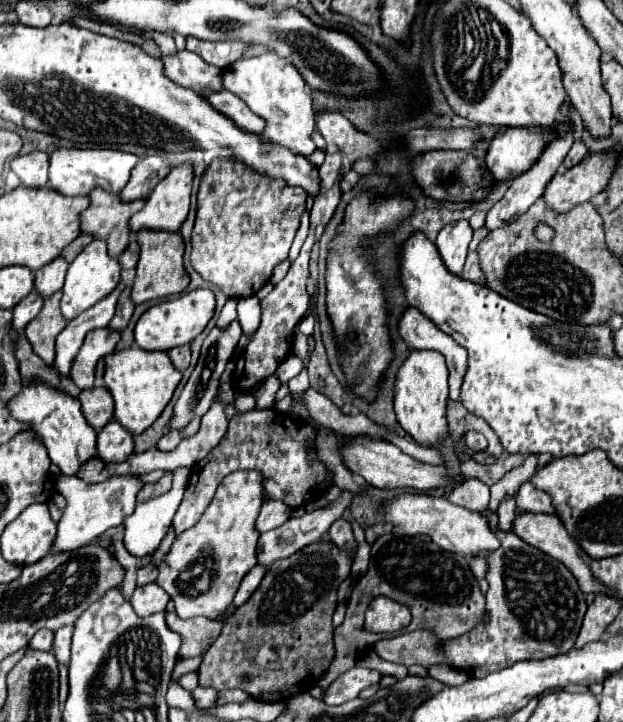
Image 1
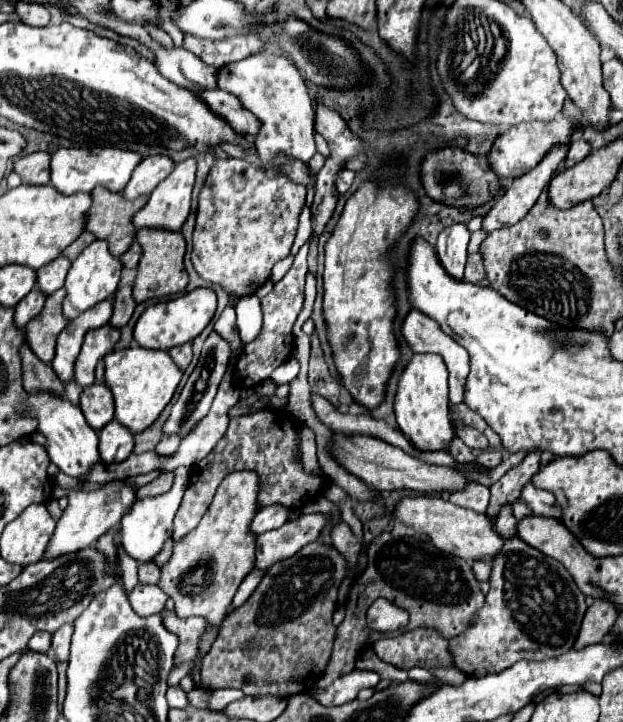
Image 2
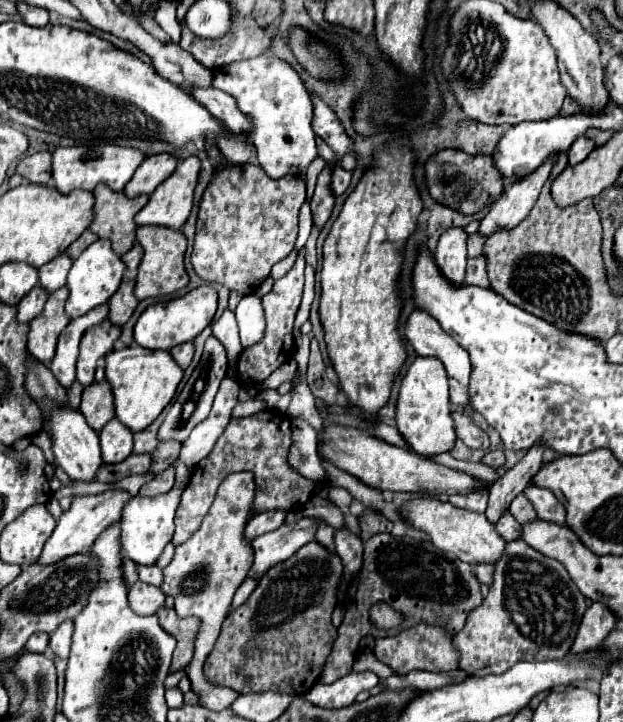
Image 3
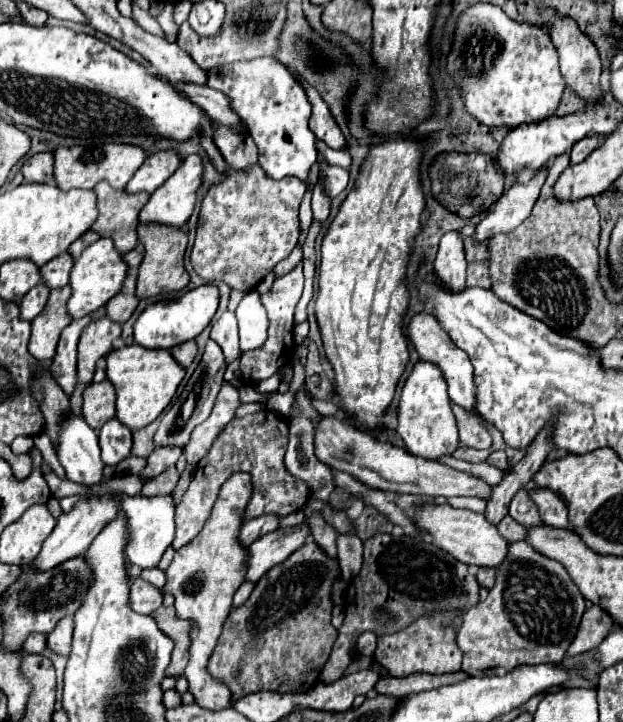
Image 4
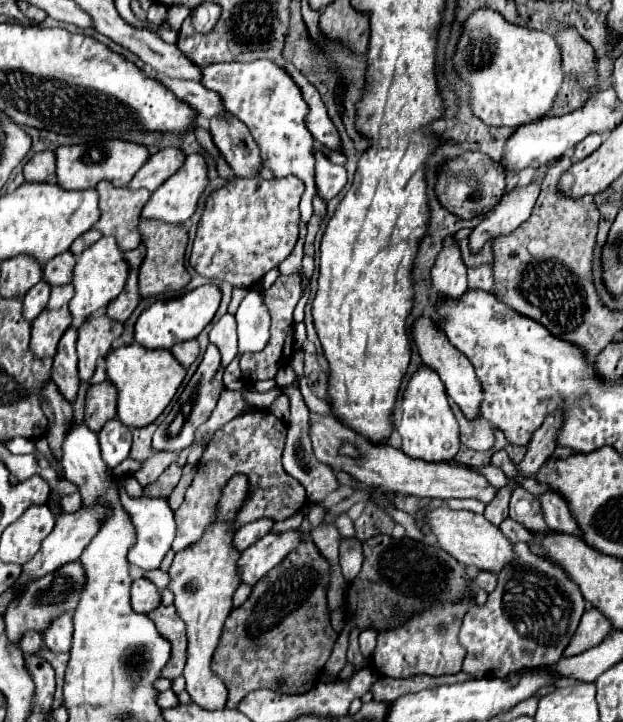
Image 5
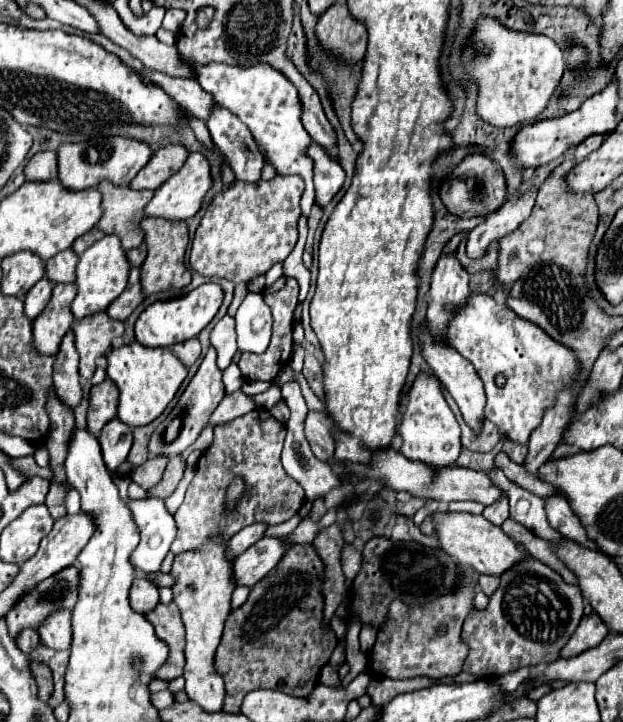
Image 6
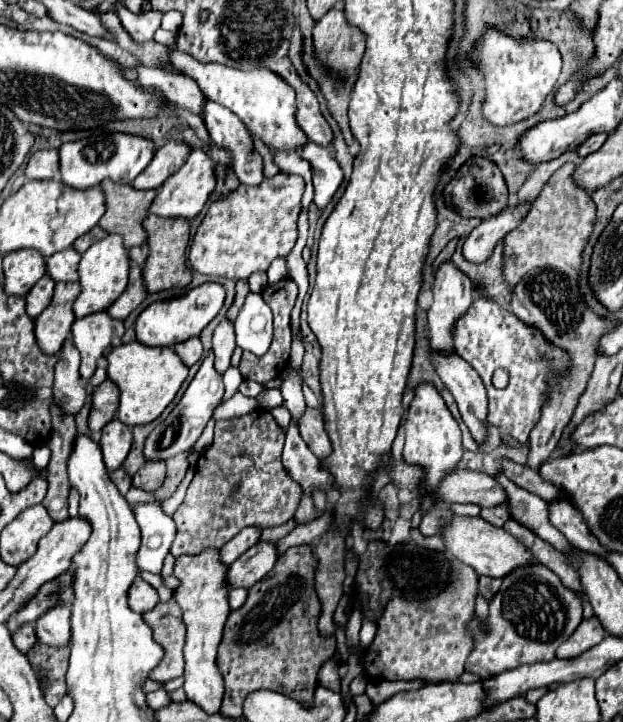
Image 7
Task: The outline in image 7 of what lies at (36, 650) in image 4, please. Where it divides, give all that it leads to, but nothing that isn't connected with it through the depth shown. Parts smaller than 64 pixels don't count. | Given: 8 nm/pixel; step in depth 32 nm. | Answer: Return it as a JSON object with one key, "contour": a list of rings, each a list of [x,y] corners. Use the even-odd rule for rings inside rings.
{"contour":[[[22,626],[22,628],[18,628],[18,630],[12,634],[12,640],[14,640],[14,646],[16,646],[20,652],[24,652],[24,654],[38,642],[36,632],[34,632],[32,626]]]}

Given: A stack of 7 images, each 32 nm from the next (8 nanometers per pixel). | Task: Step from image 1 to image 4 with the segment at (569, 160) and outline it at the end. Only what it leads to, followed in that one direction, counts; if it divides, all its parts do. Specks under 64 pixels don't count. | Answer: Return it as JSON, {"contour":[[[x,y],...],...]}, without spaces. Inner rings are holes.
{"contour":[[[586,136],[582,138],[580,142],[576,142],[576,146],[572,146],[572,152],[570,152],[570,162],[572,164],[578,164],[582,162],[592,150],[598,148],[598,136]]]}

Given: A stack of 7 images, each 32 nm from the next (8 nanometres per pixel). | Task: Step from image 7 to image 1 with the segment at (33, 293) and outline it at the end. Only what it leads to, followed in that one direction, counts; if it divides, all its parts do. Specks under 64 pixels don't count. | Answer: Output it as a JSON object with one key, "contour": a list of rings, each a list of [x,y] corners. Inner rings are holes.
{"contour":[[[32,290],[18,306],[14,306],[14,310],[12,310],[12,328],[14,328],[16,332],[24,332],[26,324],[28,324],[32,318],[36,318],[36,314],[40,312],[42,302],[44,302],[42,296],[36,294],[36,290]]]}

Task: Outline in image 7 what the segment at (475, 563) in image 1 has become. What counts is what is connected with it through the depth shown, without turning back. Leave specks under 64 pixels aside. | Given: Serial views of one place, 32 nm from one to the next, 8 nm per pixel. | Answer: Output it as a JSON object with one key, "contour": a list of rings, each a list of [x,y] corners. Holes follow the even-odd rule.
{"contour":[[[480,576],[480,594],[486,598],[486,600],[490,600],[496,592],[498,592],[498,588],[500,588],[500,578],[490,578],[490,576]]]}

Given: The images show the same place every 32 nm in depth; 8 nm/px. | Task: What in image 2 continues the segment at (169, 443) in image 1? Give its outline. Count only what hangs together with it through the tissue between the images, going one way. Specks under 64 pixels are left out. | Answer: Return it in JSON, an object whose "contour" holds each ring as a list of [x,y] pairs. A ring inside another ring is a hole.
{"contour":[[[174,434],[174,436],[164,436],[164,438],[158,442],[156,452],[158,452],[158,454],[164,454],[164,456],[174,454],[176,448],[178,448],[178,444],[180,444],[180,436],[178,436],[178,434]]]}

